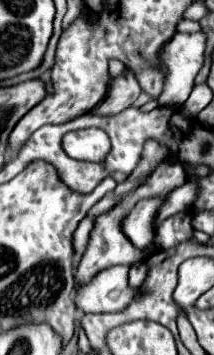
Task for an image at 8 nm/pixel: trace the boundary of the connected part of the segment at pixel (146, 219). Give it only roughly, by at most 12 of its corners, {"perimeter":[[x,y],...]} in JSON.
{"perimeter":[[167,196],[139,200],[123,232],[141,250],[155,242],[155,216]]}

